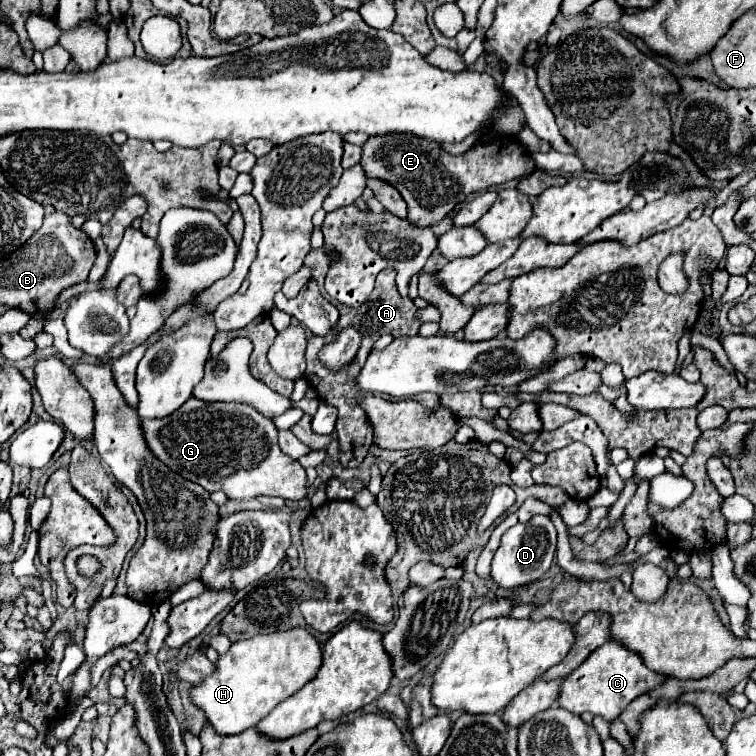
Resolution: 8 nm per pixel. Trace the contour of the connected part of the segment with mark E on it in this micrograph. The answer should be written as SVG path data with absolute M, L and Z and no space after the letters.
M415 134L369 136L359 164L367 178L389 182L403 194L403 200L409 206L409 222L417 226L433 226L467 196L501 186L509 180L519 180L535 170L533 158L515 136L499 136L487 144L477 144L461 156L451 156L441 150L439 142L429 142Z

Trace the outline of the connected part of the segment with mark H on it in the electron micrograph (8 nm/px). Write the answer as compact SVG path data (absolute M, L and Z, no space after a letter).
M305 628L259 634L231 644L231 648L215 662L213 674L189 688L189 698L203 710L217 734L233 736L257 726L279 702L287 700L315 678L319 666L321 646Z

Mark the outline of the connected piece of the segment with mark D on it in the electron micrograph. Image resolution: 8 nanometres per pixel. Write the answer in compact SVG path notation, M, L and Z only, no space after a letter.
M535 516L527 524L517 524L509 528L501 536L501 546L495 552L495 558L491 562L491 580L495 586L503 590L515 590L529 586L531 582L539 580L549 568L555 558L555 546L557 546L557 530L547 516Z

